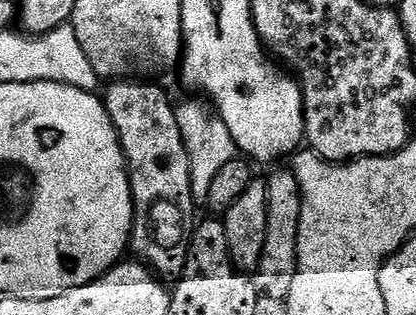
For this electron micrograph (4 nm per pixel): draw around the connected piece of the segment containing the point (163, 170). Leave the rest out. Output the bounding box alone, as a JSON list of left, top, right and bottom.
[105,79,197,278]

